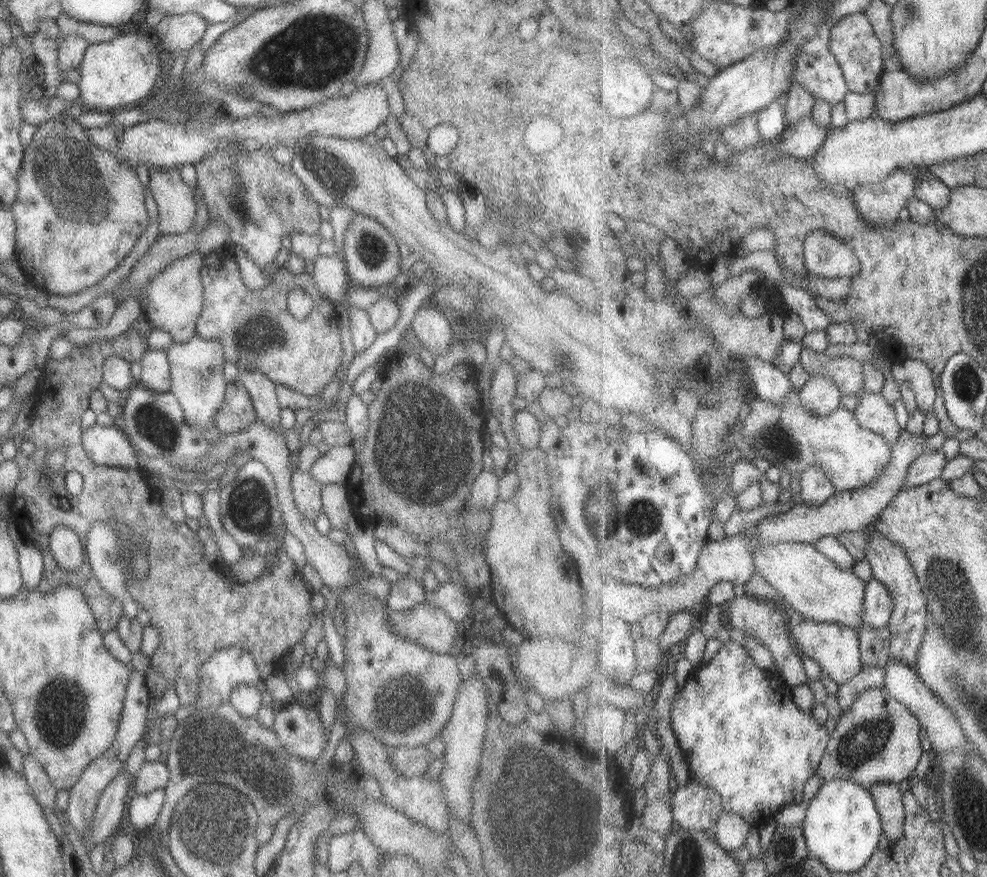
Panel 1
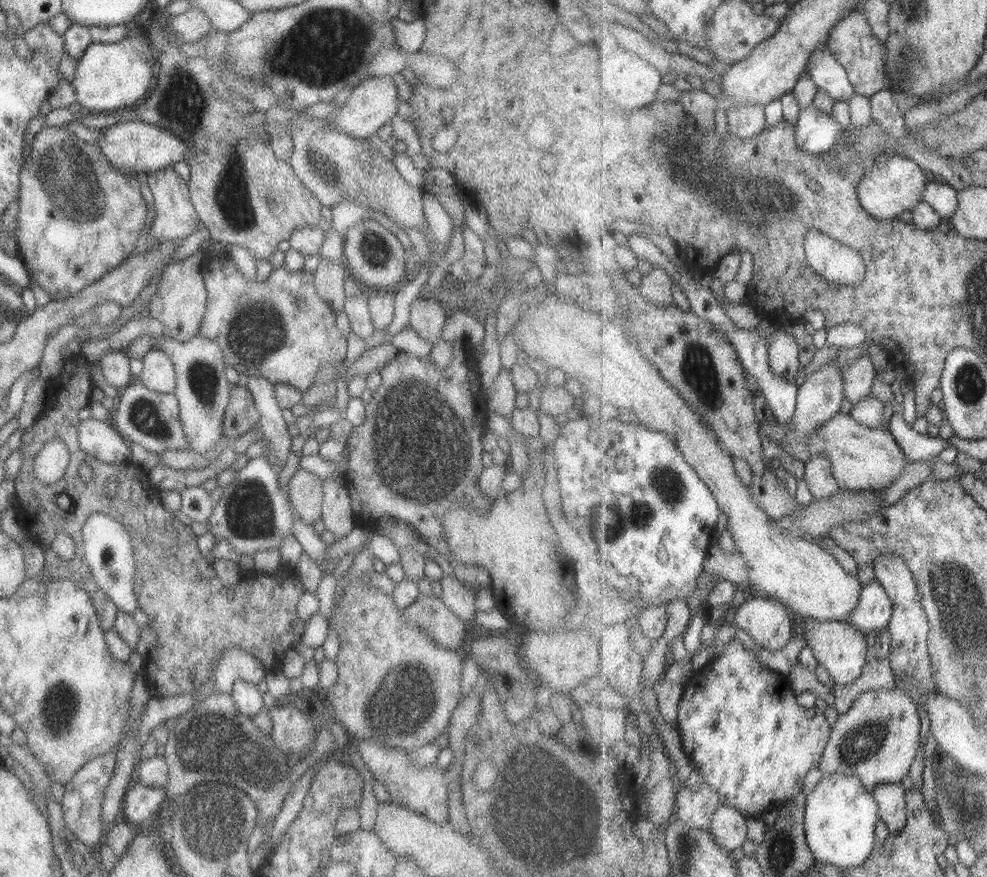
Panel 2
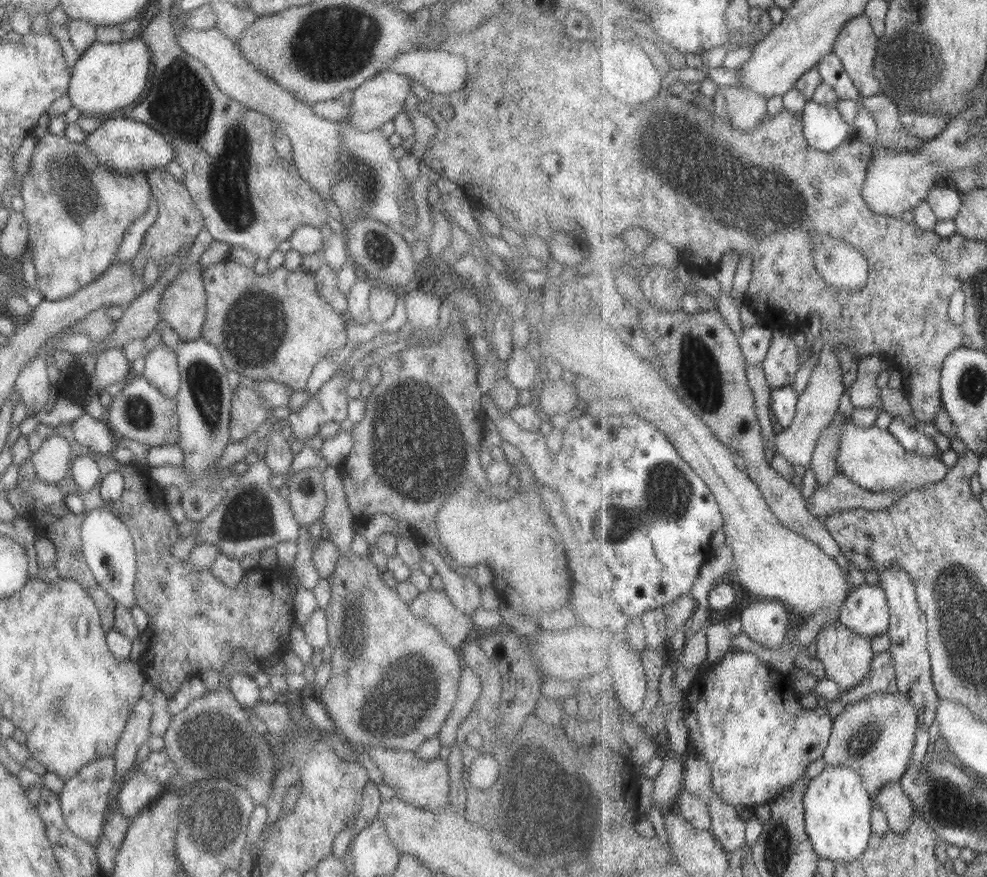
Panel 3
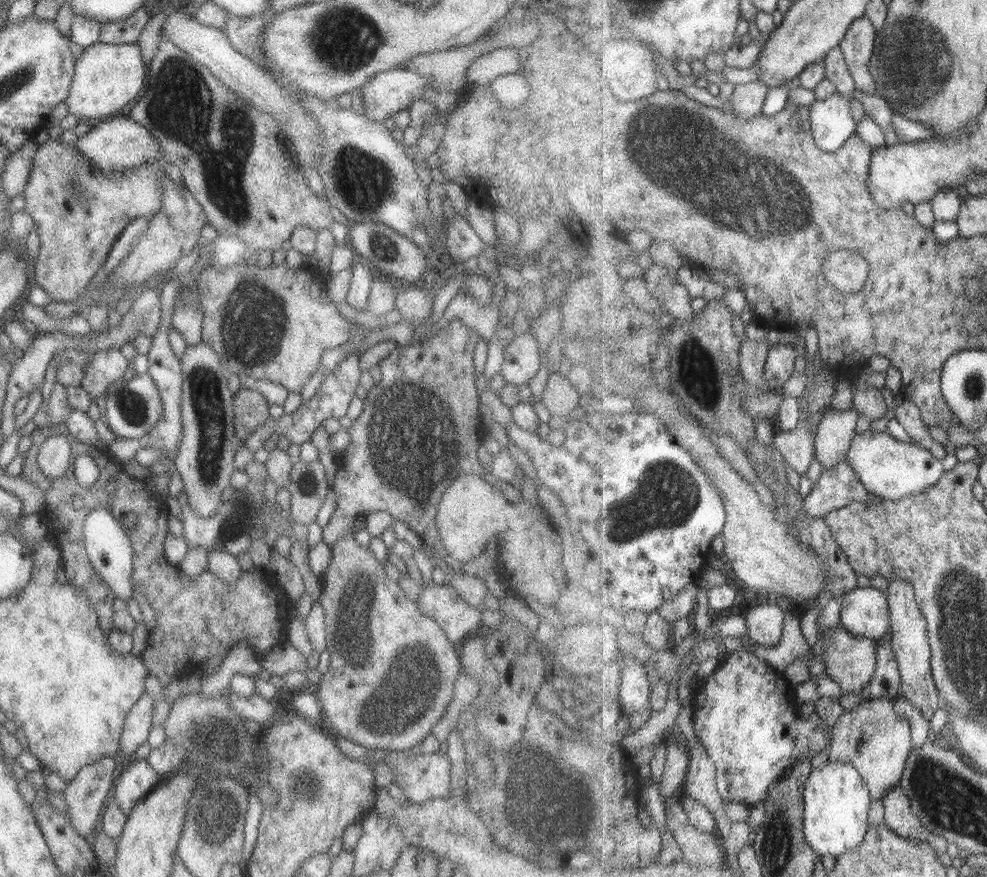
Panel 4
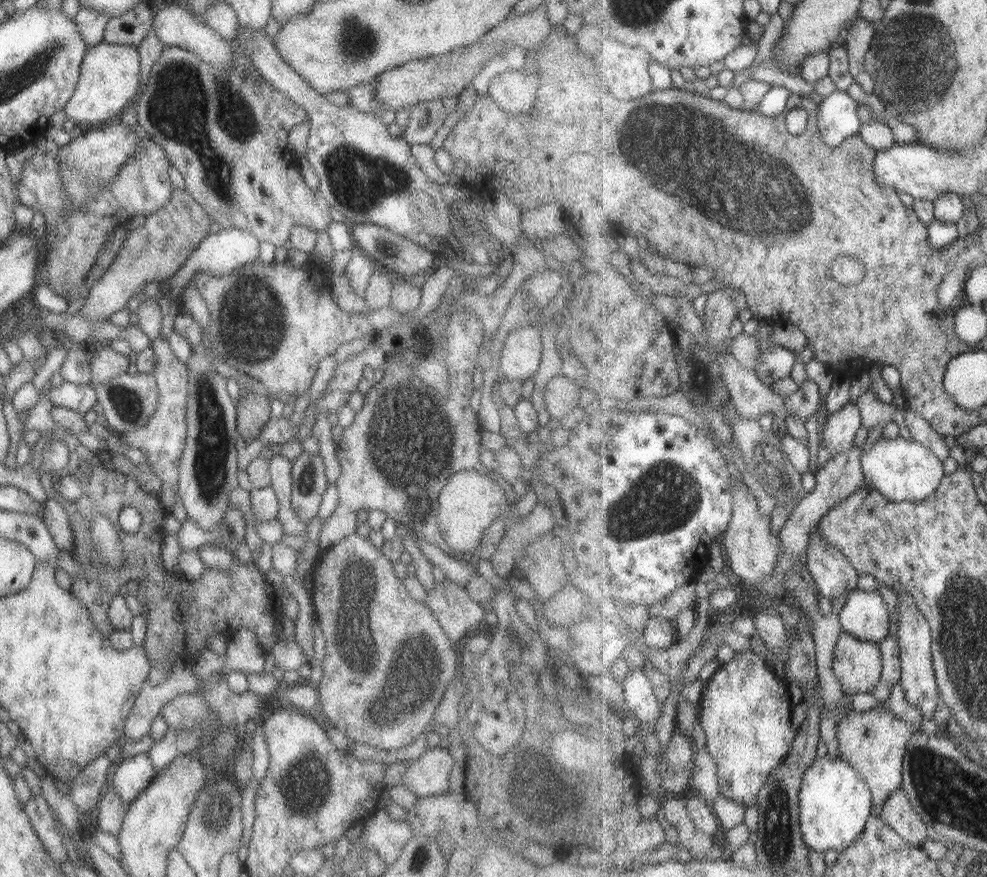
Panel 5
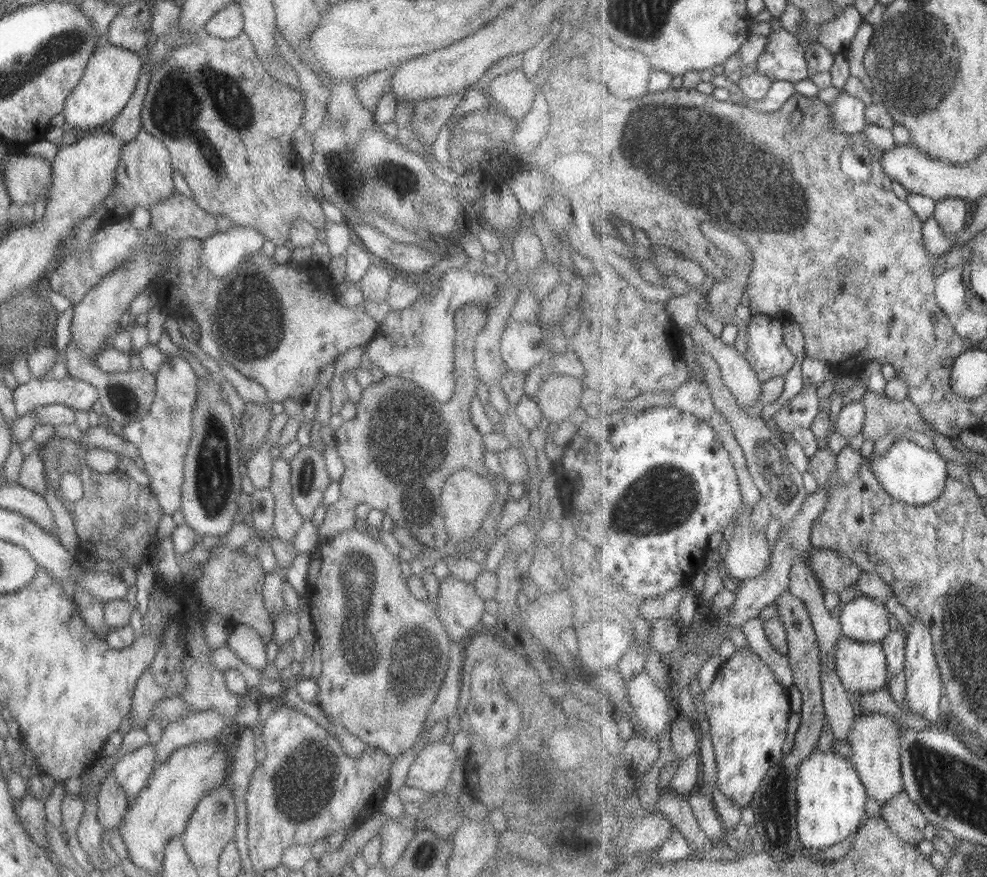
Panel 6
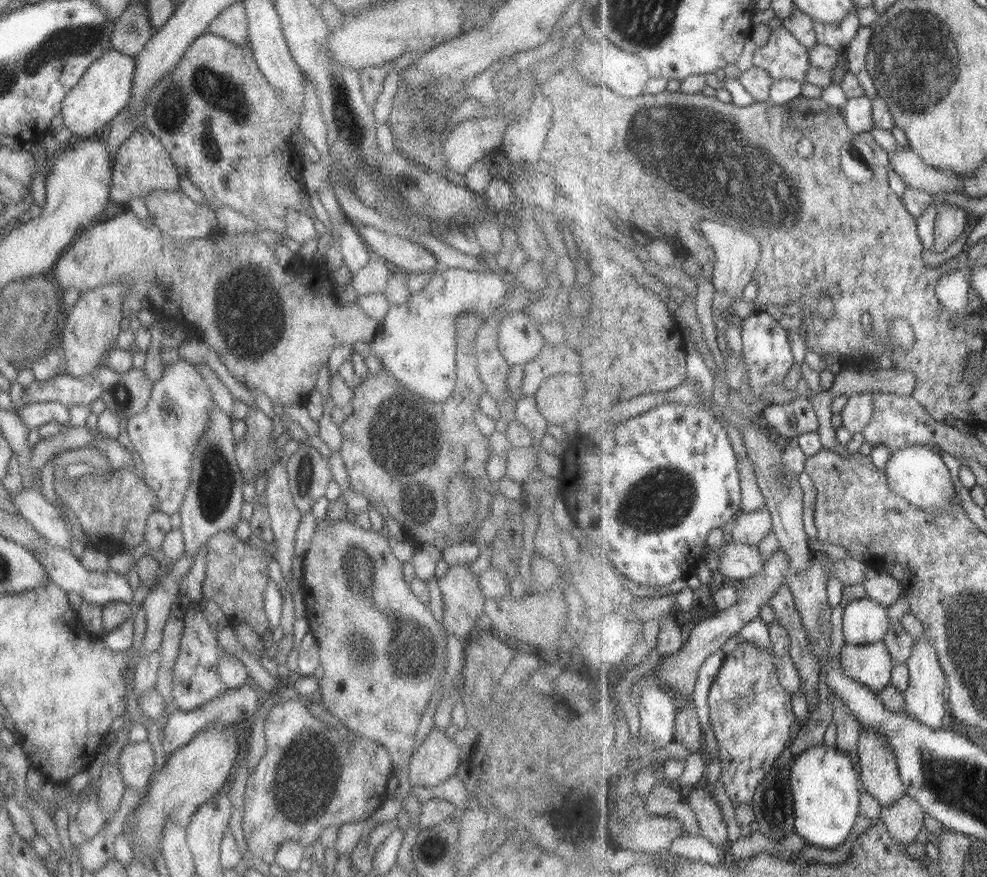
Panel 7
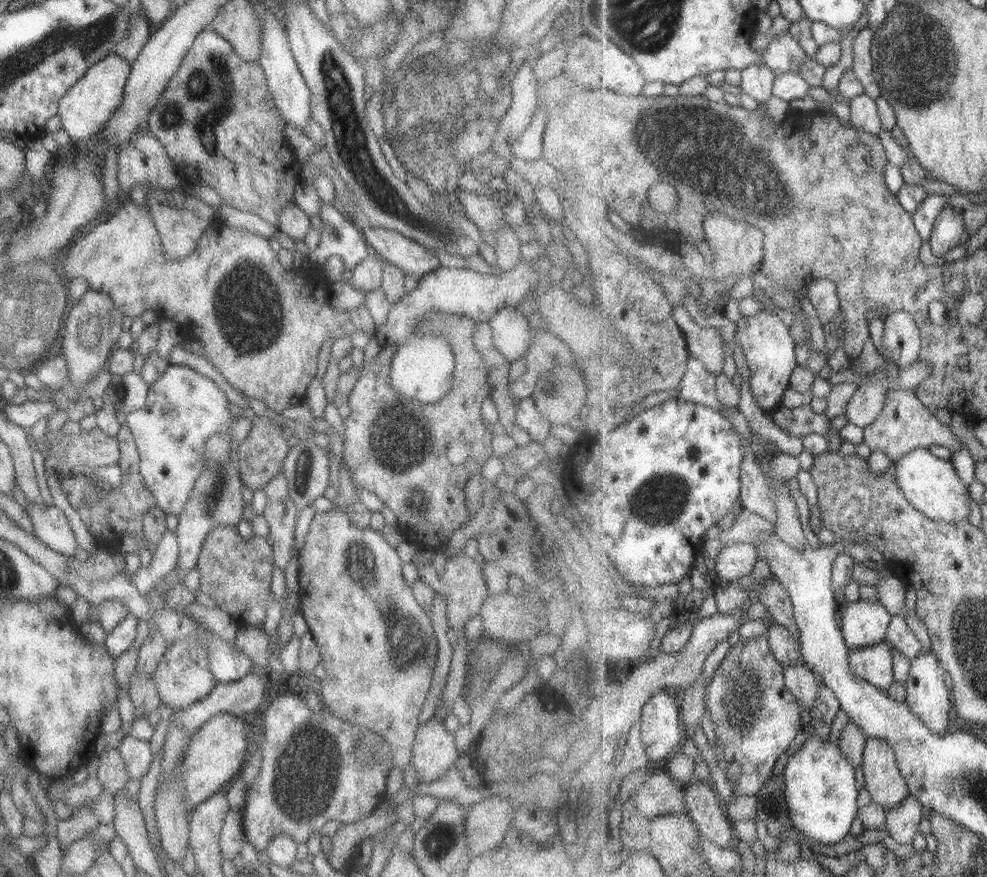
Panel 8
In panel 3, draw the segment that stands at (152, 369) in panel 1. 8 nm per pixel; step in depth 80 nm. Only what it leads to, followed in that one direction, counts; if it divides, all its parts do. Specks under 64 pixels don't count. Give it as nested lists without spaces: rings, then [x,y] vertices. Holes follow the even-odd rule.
[[[163,342],[144,355],[141,377],[155,388],[163,398],[175,400],[179,388],[179,372],[172,349]]]

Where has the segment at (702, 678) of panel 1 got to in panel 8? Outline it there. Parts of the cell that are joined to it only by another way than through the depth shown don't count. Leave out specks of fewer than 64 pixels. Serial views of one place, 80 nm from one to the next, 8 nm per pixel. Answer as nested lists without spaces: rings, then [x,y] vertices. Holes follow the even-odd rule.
[[[768,635],[760,638],[740,638],[739,642],[730,648],[709,684],[706,700],[713,713],[719,744],[725,749],[726,772],[730,778],[731,792],[739,796],[755,796],[762,790],[770,779],[779,756],[789,750],[791,742],[798,738],[799,731],[804,728],[801,725],[798,697],[793,696],[791,690],[785,686],[783,670],[785,665],[775,658]]]

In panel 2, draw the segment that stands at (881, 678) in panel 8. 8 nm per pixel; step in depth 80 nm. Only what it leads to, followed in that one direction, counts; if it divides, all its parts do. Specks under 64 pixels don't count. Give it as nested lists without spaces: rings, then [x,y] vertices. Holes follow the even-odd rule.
[[[815,619],[803,620],[804,640],[809,647],[812,647],[812,655],[829,672],[829,676],[836,685],[848,685],[857,680],[868,663],[866,634],[853,628],[849,622],[839,621],[818,621]]]

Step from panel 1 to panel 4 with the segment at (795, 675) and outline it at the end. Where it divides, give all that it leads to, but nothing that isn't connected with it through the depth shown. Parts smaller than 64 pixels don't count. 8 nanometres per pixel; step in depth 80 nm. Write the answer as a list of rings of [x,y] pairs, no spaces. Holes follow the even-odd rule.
[[[773,601],[751,607],[746,614],[750,640],[765,647],[777,646],[783,637],[785,610]]]

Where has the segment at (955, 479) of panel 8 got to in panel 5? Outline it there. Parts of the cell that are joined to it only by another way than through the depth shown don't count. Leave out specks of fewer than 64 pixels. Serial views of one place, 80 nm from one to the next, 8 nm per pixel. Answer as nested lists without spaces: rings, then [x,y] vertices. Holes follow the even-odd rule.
[[[881,437],[876,443],[863,447],[861,453],[862,479],[881,495],[898,502],[919,502],[931,498],[937,492],[946,476],[944,460],[941,460],[933,450],[906,440],[903,437],[890,439]]]

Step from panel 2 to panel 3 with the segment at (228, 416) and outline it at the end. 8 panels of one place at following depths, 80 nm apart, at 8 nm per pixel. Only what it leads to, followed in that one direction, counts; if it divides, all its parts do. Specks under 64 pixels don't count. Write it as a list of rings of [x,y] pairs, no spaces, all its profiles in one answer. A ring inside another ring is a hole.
[[[250,384],[246,387],[233,387],[232,396],[230,398],[230,414],[229,414],[229,439],[231,442],[239,442],[251,435],[258,426],[265,423],[267,411],[265,404],[260,396],[255,393]]]

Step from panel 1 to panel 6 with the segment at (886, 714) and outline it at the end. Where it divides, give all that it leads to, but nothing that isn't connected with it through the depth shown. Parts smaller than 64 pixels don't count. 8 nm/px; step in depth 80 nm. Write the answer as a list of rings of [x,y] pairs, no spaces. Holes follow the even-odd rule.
[[[879,713],[856,716],[851,732],[846,738],[852,750],[852,760],[870,798],[885,804],[905,791],[902,775],[902,725],[893,716]]]

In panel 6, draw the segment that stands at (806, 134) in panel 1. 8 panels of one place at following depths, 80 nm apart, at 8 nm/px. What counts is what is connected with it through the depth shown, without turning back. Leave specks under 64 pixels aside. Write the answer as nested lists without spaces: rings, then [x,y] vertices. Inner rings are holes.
[[[845,90],[841,91],[829,105],[836,130],[847,134],[857,134],[857,132],[864,132],[866,126],[870,124],[865,118],[868,107],[866,102],[851,96]]]

